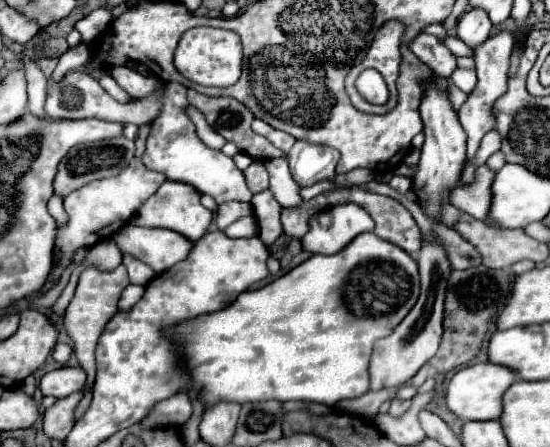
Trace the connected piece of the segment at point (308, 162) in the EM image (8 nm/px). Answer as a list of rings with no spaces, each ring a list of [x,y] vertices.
[[[295,141],[287,161],[293,179],[301,187],[309,187],[323,179],[335,179],[337,159],[339,153],[331,147],[313,145],[307,141]]]

